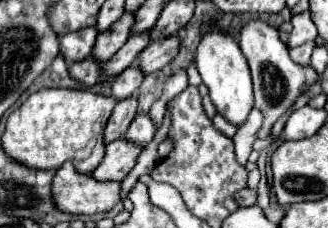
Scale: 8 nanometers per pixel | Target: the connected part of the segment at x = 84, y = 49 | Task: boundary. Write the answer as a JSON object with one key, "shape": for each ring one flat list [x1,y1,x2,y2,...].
{"shape":[[85,27,75,33,67,33,61,39,61,53,63,53,65,61,83,61,83,59,91,57,95,39,97,39,95,27]]}

